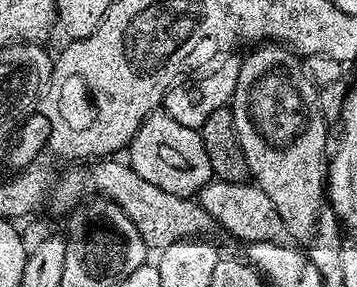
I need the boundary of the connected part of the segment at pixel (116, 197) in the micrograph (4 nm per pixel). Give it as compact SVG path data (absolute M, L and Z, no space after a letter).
M97 160L86 170L69 170L61 179L52 183L47 199L48 209L53 209L61 216L68 215L69 211L80 206L90 196L100 196L109 198L139 228L139 236L143 236L146 247L150 251L160 252L171 248L171 244L182 242L188 238L199 238L209 236L212 230L218 229L217 222L208 212L202 208L200 201L183 196L171 196L171 192L163 192L163 188L155 188L151 180L143 180L139 172L135 172L133 167L124 161L117 160Z

